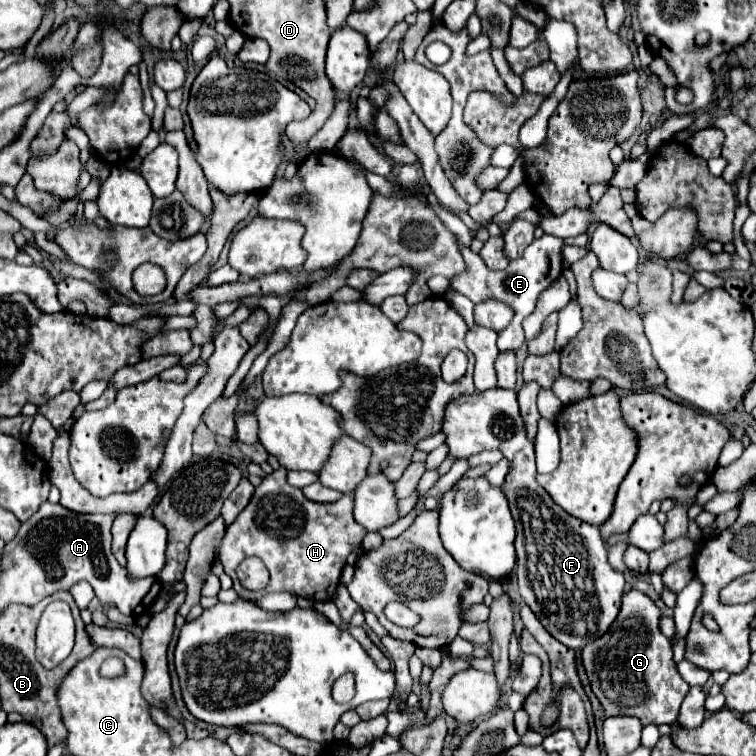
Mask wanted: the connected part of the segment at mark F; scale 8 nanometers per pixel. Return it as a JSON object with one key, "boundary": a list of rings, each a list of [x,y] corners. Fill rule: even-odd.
{"boundary":[[[490,388],[451,401],[446,406],[442,430],[448,436],[446,444],[450,446],[450,454],[456,458],[468,458],[482,450],[500,450],[510,462],[502,492],[508,498],[516,534],[524,534],[526,540],[518,544],[518,586],[520,596],[542,626],[548,630],[548,624],[560,624],[560,640],[570,640],[570,648],[574,650],[580,650],[592,638],[600,638],[620,610],[624,574],[610,566],[608,550],[598,528],[564,512],[536,482],[534,440],[528,438],[516,392]],[[548,594],[558,598],[548,600]],[[572,596],[576,596],[576,610]]]}

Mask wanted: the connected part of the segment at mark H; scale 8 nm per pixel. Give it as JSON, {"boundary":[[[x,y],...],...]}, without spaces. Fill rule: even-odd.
{"boundary":[[[286,468],[274,470],[256,488],[252,502],[244,508],[240,518],[236,518],[236,522],[226,528],[226,536],[220,546],[220,560],[222,560],[224,572],[234,580],[234,590],[238,592],[238,596],[242,596],[246,600],[258,600],[270,592],[290,592],[294,596],[302,596],[302,598],[310,598],[310,600],[332,600],[332,596],[336,594],[336,588],[340,584],[340,574],[346,564],[346,556],[354,548],[358,548],[362,544],[362,538],[366,536],[364,526],[360,526],[352,516],[354,494],[344,494],[338,502],[332,502],[332,504],[318,504],[318,502],[308,500],[300,488],[290,486],[286,482],[286,474],[288,474]],[[246,556],[258,556],[270,572],[270,584],[260,592],[242,588],[242,584],[236,578],[236,566]]]}

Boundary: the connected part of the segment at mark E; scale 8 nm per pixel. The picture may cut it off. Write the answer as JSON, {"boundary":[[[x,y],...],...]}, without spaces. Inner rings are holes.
{"boundary":[[[544,234],[540,238],[534,238],[534,242],[526,248],[524,256],[518,260],[512,260],[504,270],[494,272],[488,270],[488,266],[484,266],[482,258],[478,254],[474,254],[468,246],[464,246],[460,240],[458,248],[462,252],[462,258],[466,262],[466,268],[462,272],[458,272],[452,280],[450,280],[450,290],[464,294],[466,298],[470,298],[472,302],[482,302],[484,298],[500,298],[502,302],[506,302],[508,306],[514,308],[514,318],[508,324],[508,328],[504,328],[498,334],[498,348],[500,352],[518,352],[518,348],[526,342],[524,338],[524,330],[522,330],[522,320],[532,314],[534,306],[536,306],[536,298],[540,296],[540,292],[544,292],[560,274],[562,274],[562,256],[560,256],[560,248],[562,248],[562,240],[550,234]],[[550,260],[556,260],[554,264],[554,276],[550,272]]]}

